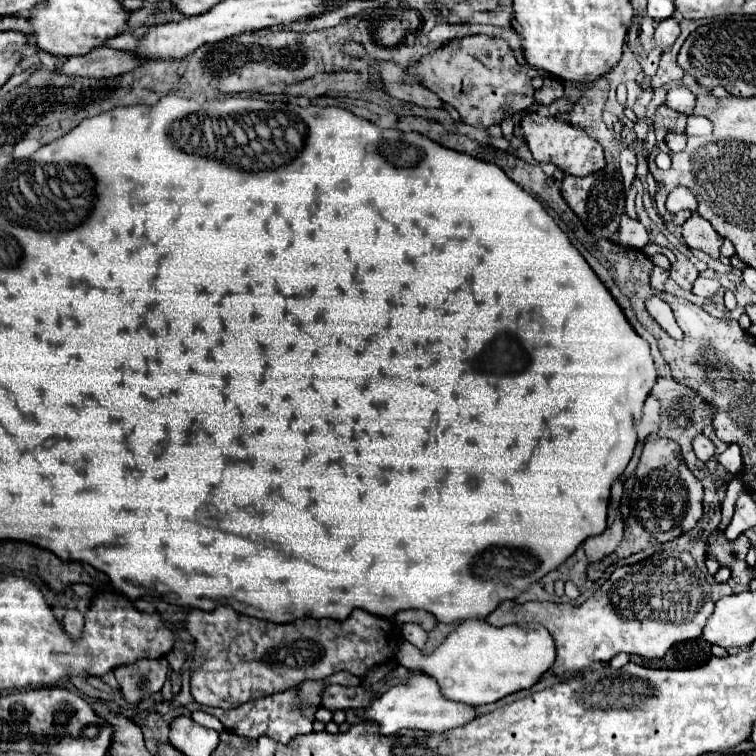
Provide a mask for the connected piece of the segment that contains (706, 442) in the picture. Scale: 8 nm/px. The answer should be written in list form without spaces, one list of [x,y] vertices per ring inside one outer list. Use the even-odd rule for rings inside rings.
[[[701,434],[701,436],[695,436],[693,438],[693,452],[697,454],[697,458],[701,462],[707,462],[709,458],[713,458],[715,446],[713,446],[713,442],[705,434]]]

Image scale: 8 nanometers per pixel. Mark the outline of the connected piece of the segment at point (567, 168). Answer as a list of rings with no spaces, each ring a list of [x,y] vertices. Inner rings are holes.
[[[529,112],[521,120],[523,136],[527,140],[527,146],[537,162],[551,162],[557,168],[561,168],[565,174],[573,176],[589,176],[595,170],[601,170],[605,166],[605,156],[603,156],[603,146],[591,138],[585,130],[557,120],[553,116],[541,116],[537,112]]]

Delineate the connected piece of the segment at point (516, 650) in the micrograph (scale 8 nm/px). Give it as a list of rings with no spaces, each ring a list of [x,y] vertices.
[[[465,620],[447,640],[429,656],[423,656],[407,640],[397,648],[397,662],[407,670],[421,670],[433,676],[449,700],[471,706],[497,702],[513,692],[531,688],[555,660],[555,644],[541,624],[491,626],[487,620]]]

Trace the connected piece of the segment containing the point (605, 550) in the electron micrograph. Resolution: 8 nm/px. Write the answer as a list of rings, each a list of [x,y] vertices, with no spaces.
[[[613,504],[609,506],[609,520],[607,520],[607,530],[597,534],[597,536],[591,536],[585,540],[583,548],[585,548],[585,554],[589,558],[589,562],[597,562],[605,556],[609,556],[617,546],[619,542],[623,540],[623,516],[619,512],[619,508],[615,508]]]

